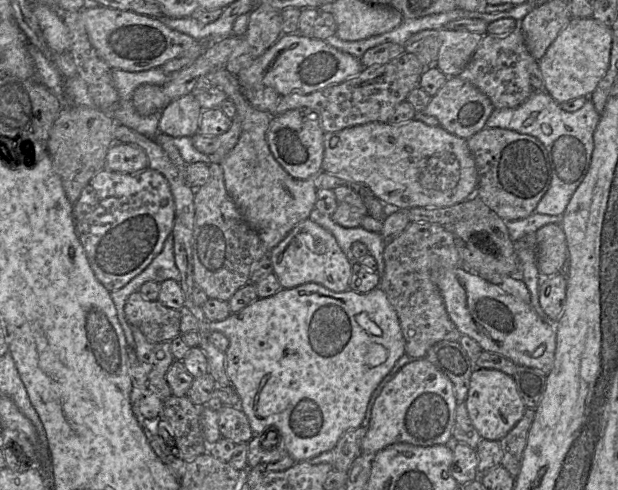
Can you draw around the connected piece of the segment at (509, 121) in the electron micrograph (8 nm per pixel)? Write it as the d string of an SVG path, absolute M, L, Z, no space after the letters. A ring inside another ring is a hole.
M533 90L531 95L517 107L495 108L487 119L485 127L508 129L521 134L532 135L545 146L551 162L551 182L548 190L538 202L535 212L546 215L563 215L571 197L588 171L594 149L593 135L599 118L600 114L590 99L587 99L580 109L566 112L547 92Z

